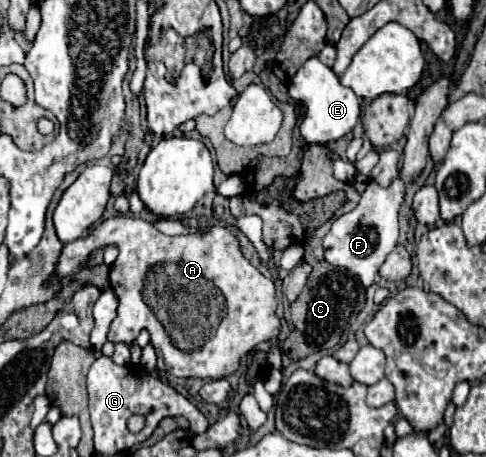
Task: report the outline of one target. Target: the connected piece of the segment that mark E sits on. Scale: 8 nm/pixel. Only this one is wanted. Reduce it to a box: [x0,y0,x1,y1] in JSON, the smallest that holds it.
[288,56,360,144]

